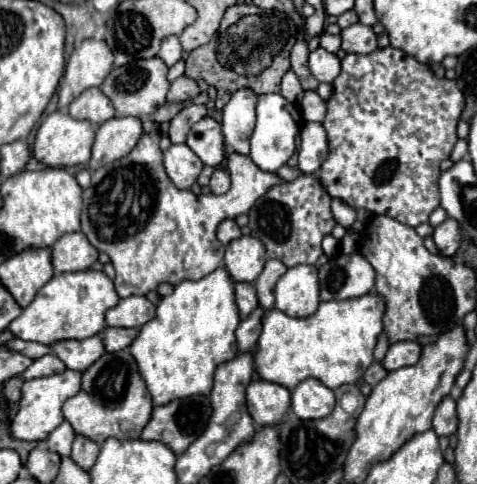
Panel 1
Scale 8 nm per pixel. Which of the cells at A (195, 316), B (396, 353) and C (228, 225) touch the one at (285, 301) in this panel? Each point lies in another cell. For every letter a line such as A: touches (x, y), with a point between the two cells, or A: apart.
A: apart
B: apart
C: apart

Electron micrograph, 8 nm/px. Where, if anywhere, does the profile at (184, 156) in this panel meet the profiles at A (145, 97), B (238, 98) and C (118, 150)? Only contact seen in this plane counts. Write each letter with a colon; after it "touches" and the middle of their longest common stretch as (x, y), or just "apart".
A: apart
B: apart
C: apart

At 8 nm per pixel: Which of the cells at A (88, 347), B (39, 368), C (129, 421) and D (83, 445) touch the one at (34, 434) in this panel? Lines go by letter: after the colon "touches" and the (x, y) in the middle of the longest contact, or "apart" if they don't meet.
A: touches (74, 370)
B: touches (45, 376)
C: touches (71, 396)
D: apart

